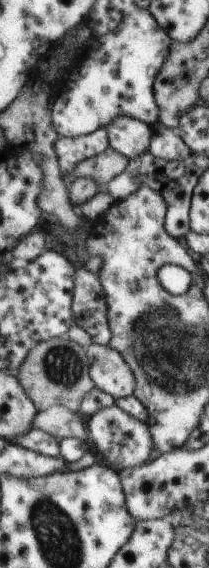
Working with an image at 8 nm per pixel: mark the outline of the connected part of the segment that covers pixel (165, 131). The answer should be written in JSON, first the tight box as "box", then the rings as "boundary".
{"box":[150,124,191,160],"boundary":[[[159,124],[153,131],[150,152],[153,157],[163,160],[183,160],[191,155],[191,150],[177,131],[163,124]]]}

